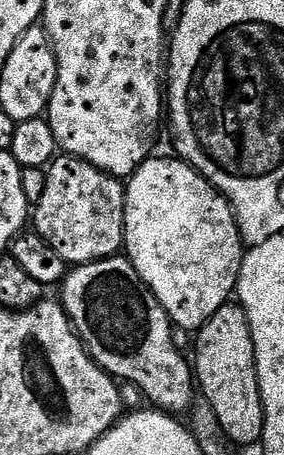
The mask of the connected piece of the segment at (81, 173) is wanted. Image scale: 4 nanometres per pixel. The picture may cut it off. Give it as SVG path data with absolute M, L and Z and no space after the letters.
M56 156L46 170L44 193L33 205L34 232L40 233L45 243L68 263L90 263L116 256L124 248L124 196L125 185L120 178L104 173L79 157Z

